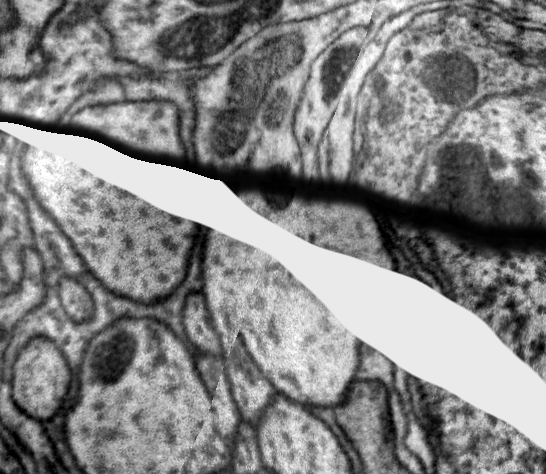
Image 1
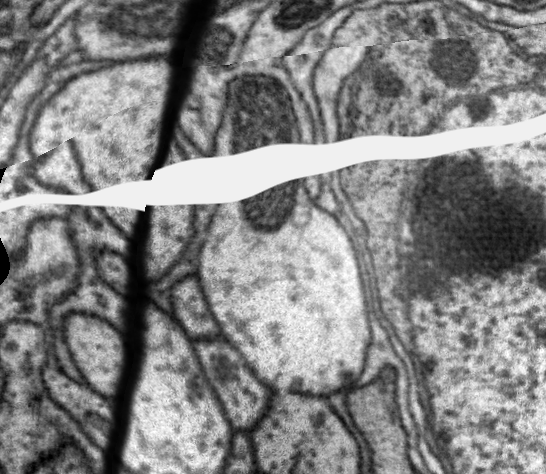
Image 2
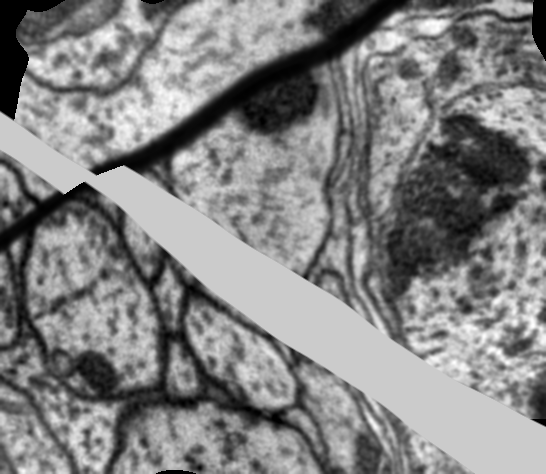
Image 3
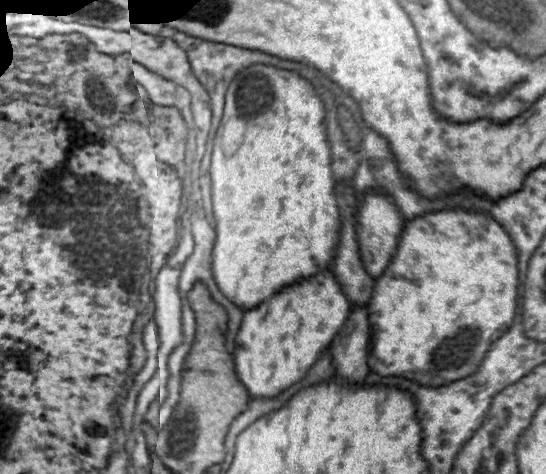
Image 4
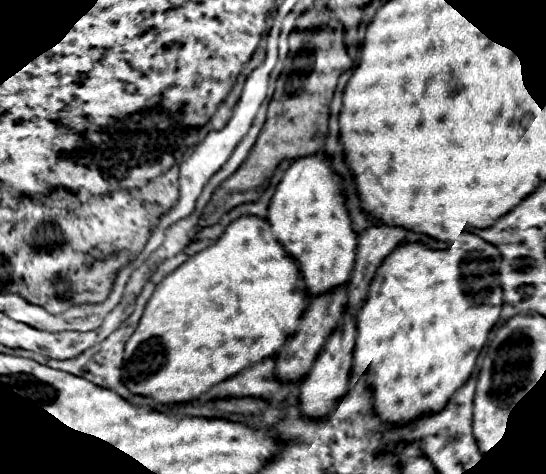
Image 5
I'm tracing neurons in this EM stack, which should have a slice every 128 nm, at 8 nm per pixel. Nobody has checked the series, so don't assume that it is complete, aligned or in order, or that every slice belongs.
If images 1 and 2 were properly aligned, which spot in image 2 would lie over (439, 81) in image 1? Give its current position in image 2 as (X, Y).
(440, 68)

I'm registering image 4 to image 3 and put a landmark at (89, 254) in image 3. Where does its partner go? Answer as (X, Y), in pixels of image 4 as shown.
(439, 271)

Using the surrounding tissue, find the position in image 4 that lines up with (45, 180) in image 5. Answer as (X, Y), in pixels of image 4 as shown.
(75, 135)

